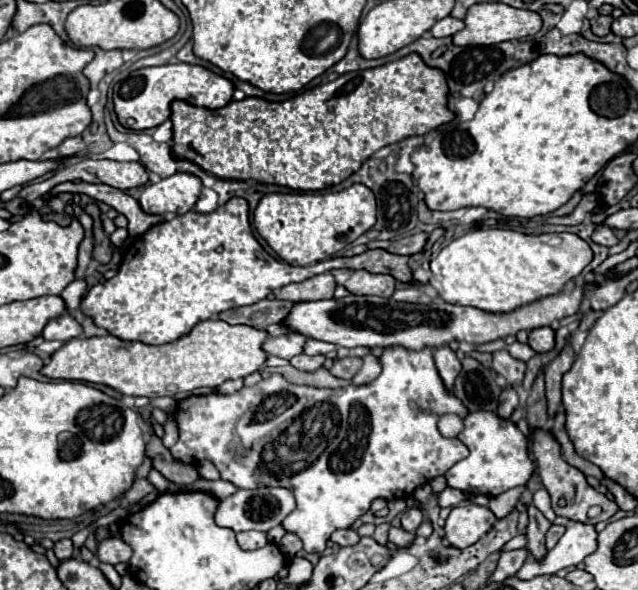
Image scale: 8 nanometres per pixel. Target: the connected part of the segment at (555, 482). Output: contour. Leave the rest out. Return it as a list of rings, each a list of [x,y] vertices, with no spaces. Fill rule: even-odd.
[[[532,431],[532,451],[534,451],[534,459],[538,463],[538,473],[540,473],[540,479],[546,487],[546,491],[550,493],[552,497],[552,509],[556,515],[562,515],[562,517],[568,517],[572,521],[580,521],[580,523],[590,523],[590,525],[596,525],[600,521],[608,521],[616,511],[618,511],[618,505],[616,501],[610,501],[606,495],[598,493],[596,489],[592,489],[588,483],[586,483],[586,477],[582,475],[582,471],[578,471],[576,467],[570,467],[564,459],[562,459],[562,453],[560,453],[560,447],[558,447],[558,441],[546,433],[546,431]],[[560,499],[566,499],[566,505],[560,507],[558,501]],[[590,507],[602,507],[602,513],[598,519],[590,519],[588,517],[588,509]]]

